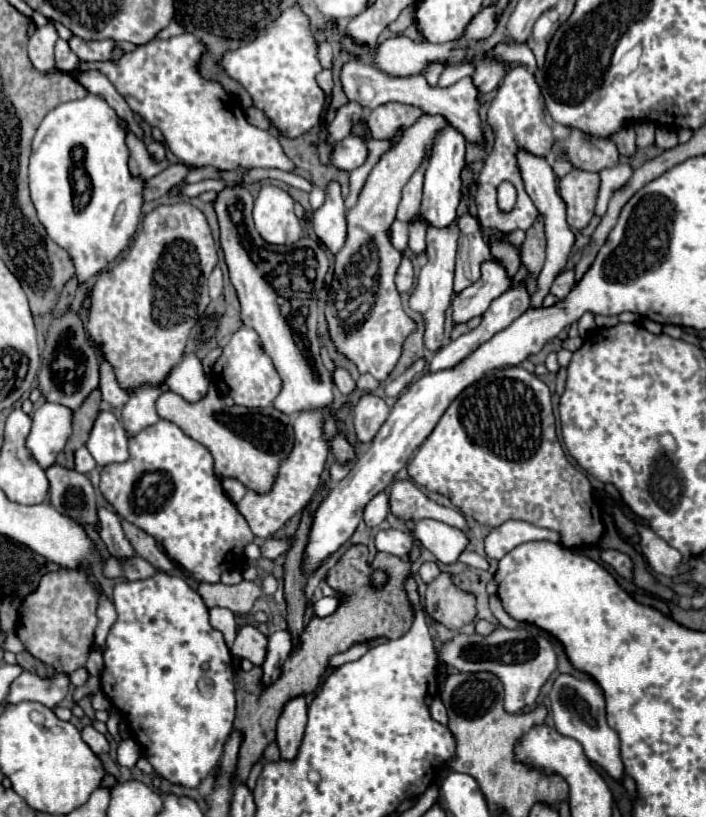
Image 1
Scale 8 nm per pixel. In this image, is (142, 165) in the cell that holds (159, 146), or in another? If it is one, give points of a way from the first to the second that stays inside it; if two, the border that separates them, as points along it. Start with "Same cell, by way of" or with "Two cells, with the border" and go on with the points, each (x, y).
Two cells, with the border (146, 143), (146, 148), (149, 152), (150, 158), (155, 163), (160, 163), (166, 158)

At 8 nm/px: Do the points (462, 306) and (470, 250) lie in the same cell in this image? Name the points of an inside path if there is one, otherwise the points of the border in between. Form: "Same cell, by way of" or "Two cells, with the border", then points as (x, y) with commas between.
Two cells, with the border (454, 294), (460, 295), (467, 287), (472, 287), (479, 281), (481, 278), (481, 265), (485, 261), (491, 261), (491, 259), (495, 258)

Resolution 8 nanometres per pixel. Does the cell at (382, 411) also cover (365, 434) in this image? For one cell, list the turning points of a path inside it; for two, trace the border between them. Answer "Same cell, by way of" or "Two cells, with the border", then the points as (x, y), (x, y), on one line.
Same cell, by way of (372, 424)

